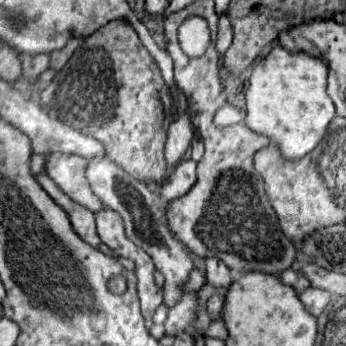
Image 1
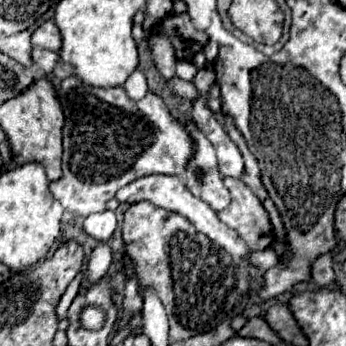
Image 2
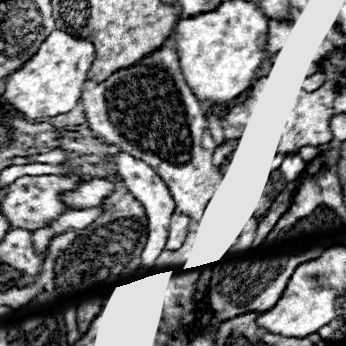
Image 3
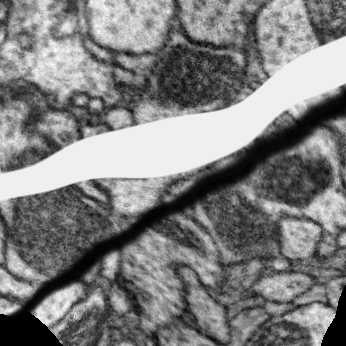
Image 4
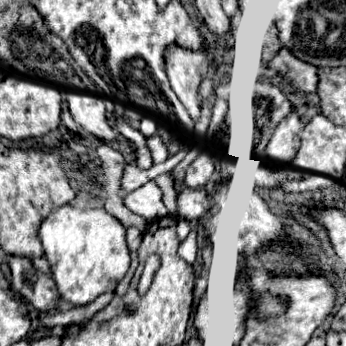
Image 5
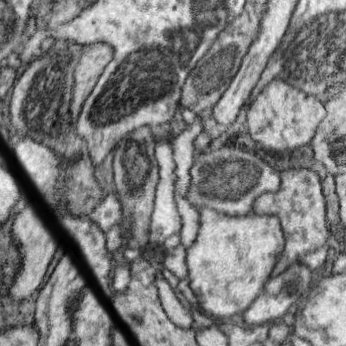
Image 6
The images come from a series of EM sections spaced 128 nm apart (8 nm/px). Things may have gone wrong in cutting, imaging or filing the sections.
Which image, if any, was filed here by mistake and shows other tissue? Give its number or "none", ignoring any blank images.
none

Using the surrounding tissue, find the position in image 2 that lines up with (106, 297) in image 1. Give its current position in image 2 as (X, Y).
(248, 89)

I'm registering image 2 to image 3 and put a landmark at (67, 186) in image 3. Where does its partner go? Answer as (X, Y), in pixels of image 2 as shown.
(119, 256)

